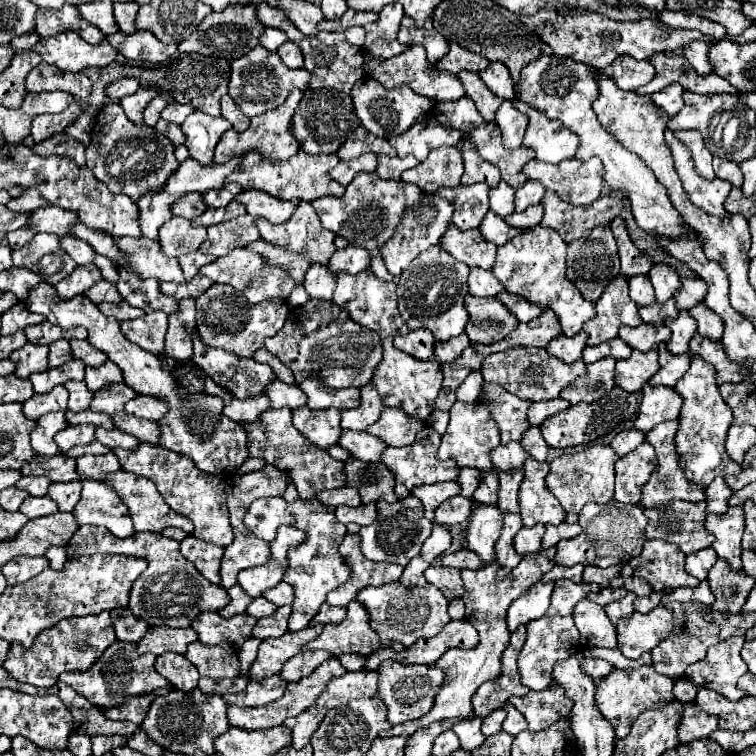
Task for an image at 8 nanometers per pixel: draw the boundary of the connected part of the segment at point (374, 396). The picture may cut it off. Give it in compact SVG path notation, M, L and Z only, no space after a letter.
M367 383L361 387L361 405L351 411L341 411L341 429L349 431L367 431L369 425L373 425L383 411L383 401L377 391L373 391L373 385Z

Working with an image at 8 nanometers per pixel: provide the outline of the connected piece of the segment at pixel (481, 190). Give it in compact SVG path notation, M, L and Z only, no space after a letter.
M475 183L475 185L459 185L455 189L441 189L437 191L443 197L449 197L453 191L455 195L455 227L459 229L473 229L479 227L485 213L489 211L489 185Z

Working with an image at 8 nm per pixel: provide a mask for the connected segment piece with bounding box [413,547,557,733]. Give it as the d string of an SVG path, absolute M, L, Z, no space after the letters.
M551 547L551 549L543 549L539 553L525 555L521 559L521 563L513 569L513 573L509 573L509 577L503 577L501 581L497 581L497 565L489 565L489 567L475 569L475 571L473 569L461 571L461 579L465 585L465 593L461 597L465 603L465 619L469 619L478 633L481 634L481 641L471 651L449 649L435 663L437 667L441 667L445 671L445 675L449 675L447 677L449 681L439 689L433 709L425 717L419 717L417 721L413 721L413 733L421 727L435 723L435 721L469 717L473 713L473 705L471 705L473 693L479 689L479 685L483 685L485 681L497 679L497 675L501 673L501 655L503 655L505 647L509 645L509 637L511 637L511 631L507 629L507 621L505 621L511 601L521 597L531 585L535 585L553 567L553 553L555 551L557 549Z

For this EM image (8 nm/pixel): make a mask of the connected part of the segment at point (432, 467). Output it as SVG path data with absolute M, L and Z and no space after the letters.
M425 425L419 435L417 441L409 447L387 447L381 455L381 461L387 465L387 469L395 475L395 493L399 499L405 499L411 495L413 487L419 485L431 485L431 483L441 483L441 481L457 481L459 477L459 467L453 461L439 461L437 459L437 449L439 449L441 437L437 435L437 431L429 425Z

